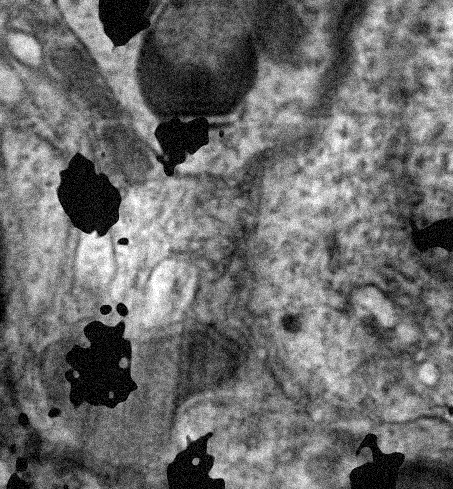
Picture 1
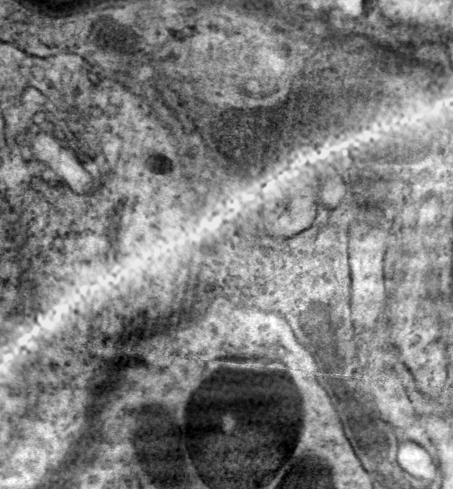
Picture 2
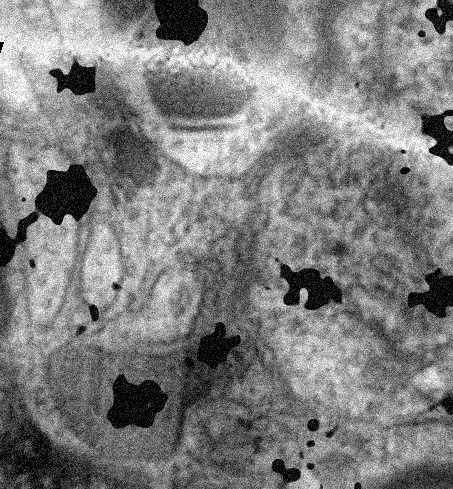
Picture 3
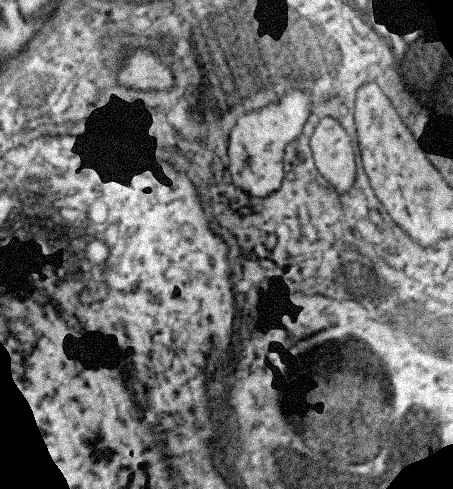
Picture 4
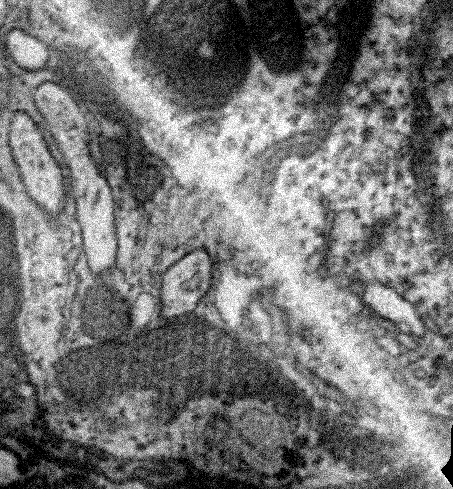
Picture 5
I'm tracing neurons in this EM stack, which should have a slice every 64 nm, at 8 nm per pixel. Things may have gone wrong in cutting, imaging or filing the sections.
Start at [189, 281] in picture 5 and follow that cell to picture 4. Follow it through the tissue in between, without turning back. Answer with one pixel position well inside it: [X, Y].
[257, 139]

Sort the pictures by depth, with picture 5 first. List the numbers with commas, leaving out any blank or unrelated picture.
5, 2, 1, 3, 4

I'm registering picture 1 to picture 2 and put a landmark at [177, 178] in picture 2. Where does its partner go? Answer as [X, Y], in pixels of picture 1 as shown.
[276, 312]

